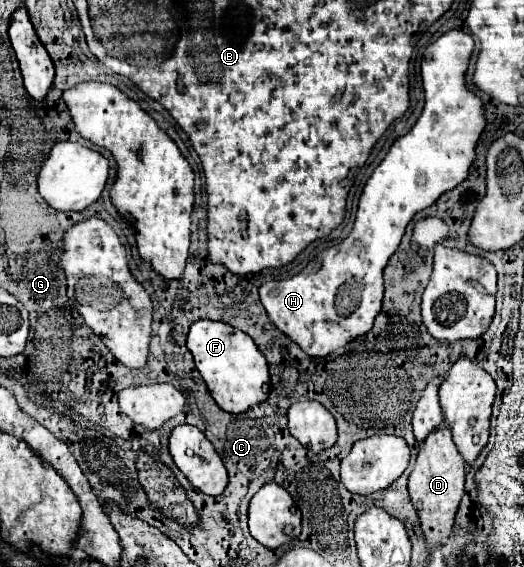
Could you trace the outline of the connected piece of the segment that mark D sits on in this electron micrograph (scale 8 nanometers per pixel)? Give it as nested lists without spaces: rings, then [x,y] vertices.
[[[441,425],[435,431],[431,431],[427,439],[423,439],[415,467],[409,475],[409,495],[413,507],[421,517],[421,529],[425,533],[429,549],[447,543],[463,493],[465,493],[465,459],[459,455],[451,439],[451,427]]]

